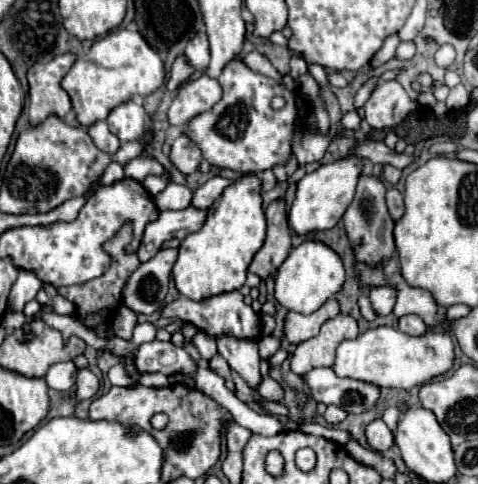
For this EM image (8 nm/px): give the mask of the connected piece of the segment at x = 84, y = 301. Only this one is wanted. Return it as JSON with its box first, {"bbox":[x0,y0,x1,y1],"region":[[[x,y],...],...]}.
{"bbox":[56,222,140,326],"region":[[[126,222],[116,234],[112,240],[108,240],[104,246],[110,250],[110,254],[114,256],[112,258],[112,264],[110,268],[96,280],[90,280],[86,284],[76,284],[76,286],[62,286],[62,288],[56,288],[56,292],[64,298],[68,298],[70,302],[76,304],[76,316],[80,316],[80,322],[84,326],[98,326],[100,322],[104,320],[112,320],[114,318],[114,312],[118,310],[120,306],[120,292],[122,292],[122,284],[126,280],[126,276],[130,276],[130,272],[134,272],[134,268],[138,268],[140,260],[136,254],[126,254],[124,252],[124,244],[128,244],[132,240],[132,224]]]}

